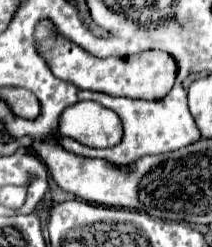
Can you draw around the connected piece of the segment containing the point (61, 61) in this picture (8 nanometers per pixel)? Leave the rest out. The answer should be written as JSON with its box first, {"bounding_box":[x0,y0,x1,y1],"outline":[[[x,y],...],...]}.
{"bounding_box":[36,19,176,99],"outline":[[[42,19],[36,29],[36,49],[38,53],[46,59],[46,65],[50,71],[64,79],[70,81],[82,89],[92,89],[92,91],[102,91],[108,95],[122,95],[130,99],[162,99],[168,95],[168,91],[174,85],[176,79],[176,63],[174,59],[164,53],[164,51],[142,51],[130,57],[108,57],[108,59],[98,59],[84,51],[82,47],[76,47],[76,43],[64,39],[58,35],[58,29],[50,19]]]}

